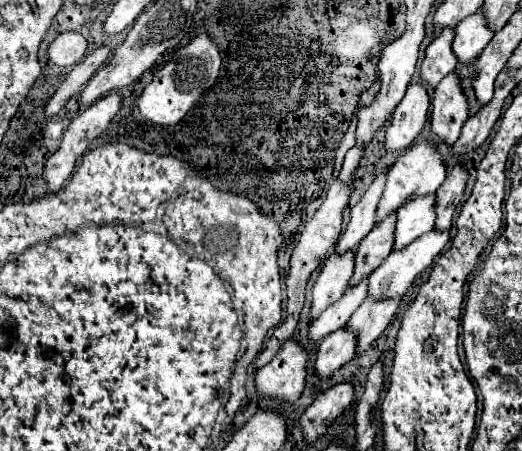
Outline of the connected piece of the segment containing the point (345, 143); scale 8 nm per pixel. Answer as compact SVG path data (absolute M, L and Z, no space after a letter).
M356 114L352 116L350 128L348 128L348 132L344 134L344 140L342 140L342 144L340 144L340 148L338 148L338 152L336 152L336 162L334 162L334 172L332 172L334 182L332 182L332 186L330 186L330 190L328 190L328 196L326 196L324 204L322 204L322 206L316 210L316 214L312 216L312 220L304 226L302 234L298 236L298 242L296 242L296 246L294 246L294 252L292 252L292 258L290 258L290 276L286 278L286 296L288 296L286 318L274 328L270 340L266 342L264 350L262 350L260 356L256 358L256 368L262 368L264 364L268 364L268 360L272 360L272 356L278 352L278 348L282 346L282 342L294 334L296 324L298 324L298 316L300 316L300 310L302 310L302 304L304 304L306 282L308 282L310 274L312 274L312 272L322 264L322 260L328 256L330 248L336 246L336 240L338 240L340 230L342 230L342 212L344 212L344 208L348 206L350 194L352 194L352 190L354 190L354 184L352 184L352 182L342 182L342 180L338 178L338 174L340 174L340 162L344 160L344 154L346 154L346 152L350 150L350 146L356 142L356 138L354 138L356 134L354 134L354 132L356 132Z

